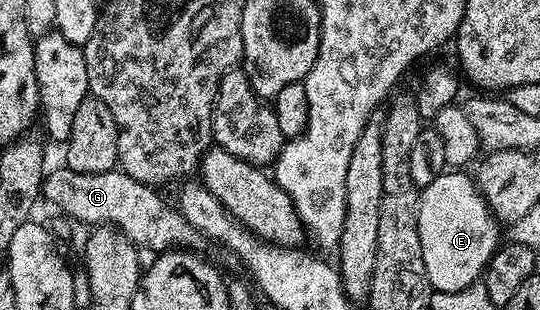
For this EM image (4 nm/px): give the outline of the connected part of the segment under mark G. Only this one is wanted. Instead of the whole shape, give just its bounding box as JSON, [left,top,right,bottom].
[41,166,203,254]

